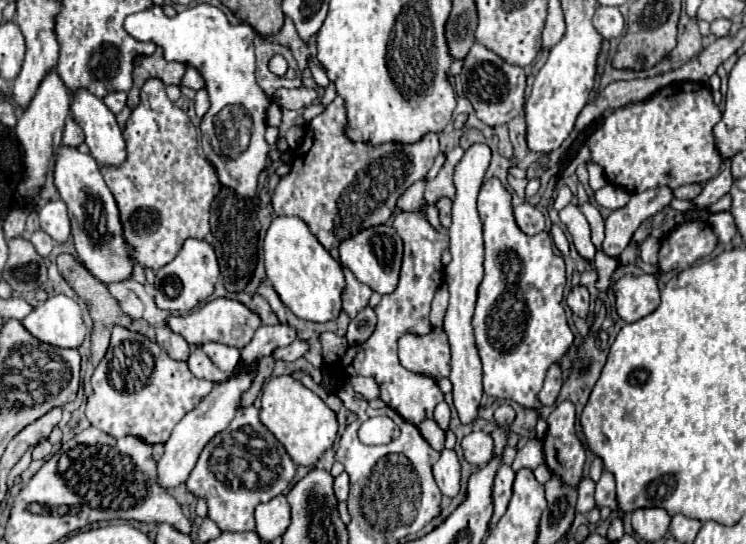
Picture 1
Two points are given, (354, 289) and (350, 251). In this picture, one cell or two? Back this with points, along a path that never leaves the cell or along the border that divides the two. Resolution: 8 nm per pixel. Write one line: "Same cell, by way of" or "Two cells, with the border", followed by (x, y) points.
Two cells, with the border (341, 261), (354, 273), (354, 276), (356, 276), (356, 278), (360, 282), (362, 282), (362, 284), (368, 285), (373, 290), (373, 292)

